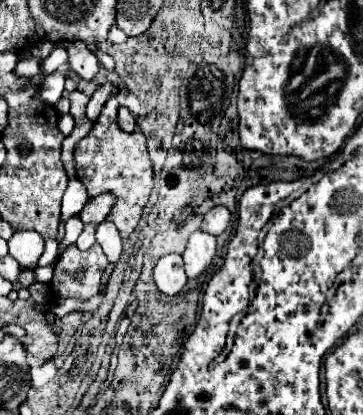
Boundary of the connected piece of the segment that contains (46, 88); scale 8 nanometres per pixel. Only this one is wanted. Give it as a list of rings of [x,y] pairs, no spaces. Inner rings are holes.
[[[54,71],[54,73],[46,75],[40,85],[40,99],[56,105],[64,93],[64,81],[66,81],[66,73],[62,73],[62,71]]]

